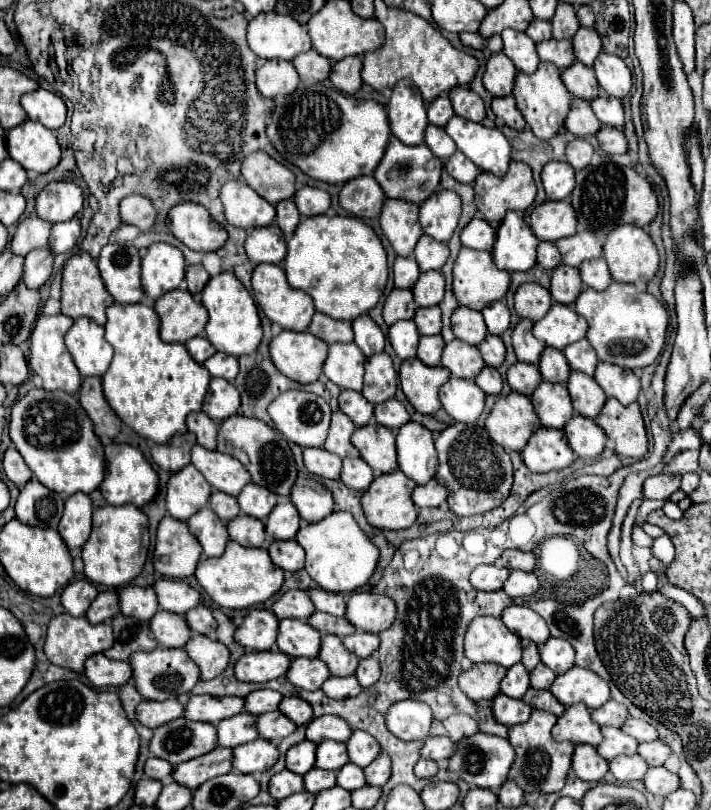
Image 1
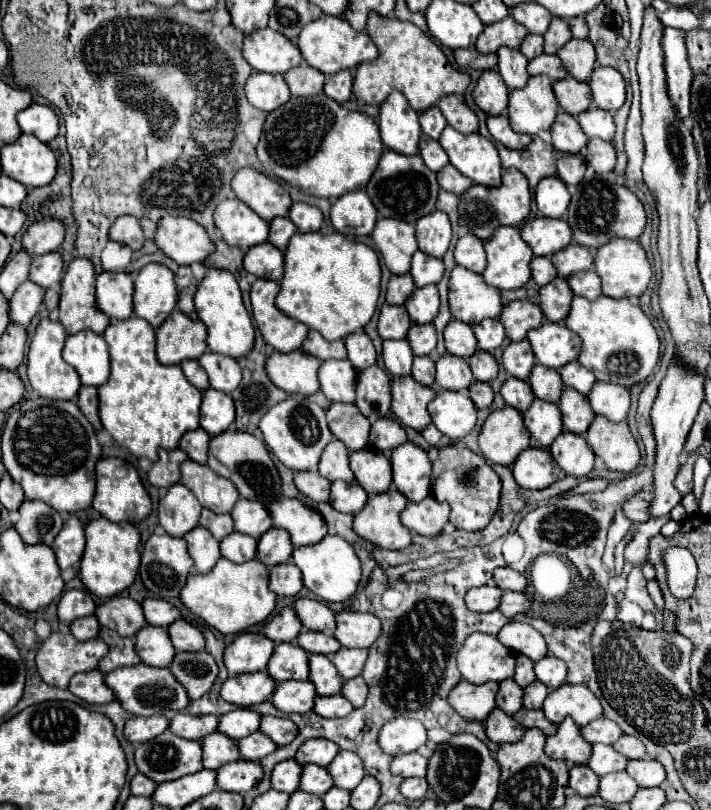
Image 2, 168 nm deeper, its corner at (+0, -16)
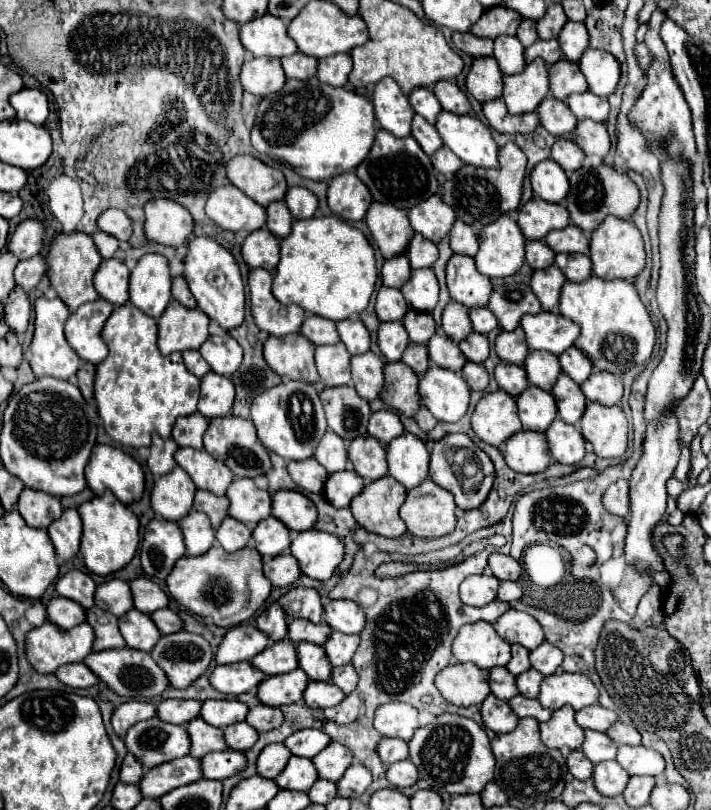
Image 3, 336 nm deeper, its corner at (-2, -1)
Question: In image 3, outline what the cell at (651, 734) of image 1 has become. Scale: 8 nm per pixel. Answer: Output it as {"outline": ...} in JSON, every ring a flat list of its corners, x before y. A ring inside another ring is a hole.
{"outline":[[617,721,615,725,611,725,611,729,607,729,607,735,617,743,617,745,639,745,641,743,641,735,635,727,625,725,621,721]]}

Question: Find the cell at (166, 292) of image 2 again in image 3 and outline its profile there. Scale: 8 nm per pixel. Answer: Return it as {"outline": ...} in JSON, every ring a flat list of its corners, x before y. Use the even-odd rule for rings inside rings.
{"outline":[[143,255,129,277,129,301,153,319,159,319,171,299,171,275,163,255]]}

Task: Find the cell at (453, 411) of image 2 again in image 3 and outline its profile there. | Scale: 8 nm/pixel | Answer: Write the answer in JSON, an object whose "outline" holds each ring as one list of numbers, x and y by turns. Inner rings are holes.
{"outline":[[431,365,419,379,421,403,437,421,455,423,469,407,469,385,461,373]]}

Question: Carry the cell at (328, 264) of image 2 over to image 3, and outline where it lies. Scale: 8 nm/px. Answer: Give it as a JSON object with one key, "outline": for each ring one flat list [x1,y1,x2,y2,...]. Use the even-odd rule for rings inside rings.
{"outline":[[337,215,293,221,289,237,281,239,281,259,275,269,273,295,283,305,299,305,303,311,331,321,359,315,369,305,377,281,375,253,367,237]]}

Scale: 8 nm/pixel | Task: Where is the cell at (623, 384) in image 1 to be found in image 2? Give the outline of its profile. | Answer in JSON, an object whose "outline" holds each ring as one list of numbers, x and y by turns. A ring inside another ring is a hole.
{"outline":[[595,382,587,398,597,414,603,414,613,422,627,420,627,412,631,406,631,396,627,388,621,388,617,384]]}

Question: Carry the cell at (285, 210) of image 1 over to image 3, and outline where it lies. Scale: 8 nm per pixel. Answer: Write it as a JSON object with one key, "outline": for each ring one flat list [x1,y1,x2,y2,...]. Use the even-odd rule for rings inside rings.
{"outline":[[275,201,267,207,267,229,277,237,283,239,291,233,293,217,285,205,285,201]]}

